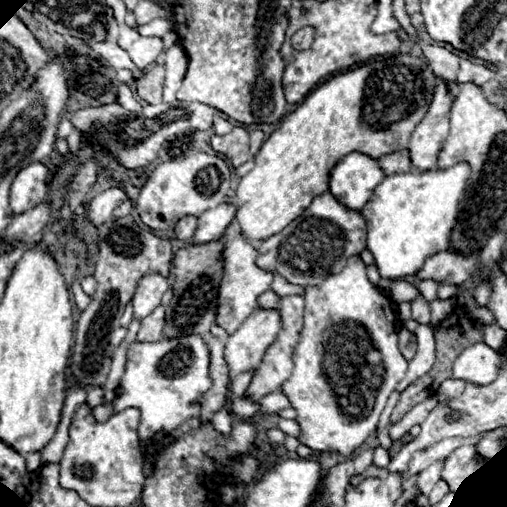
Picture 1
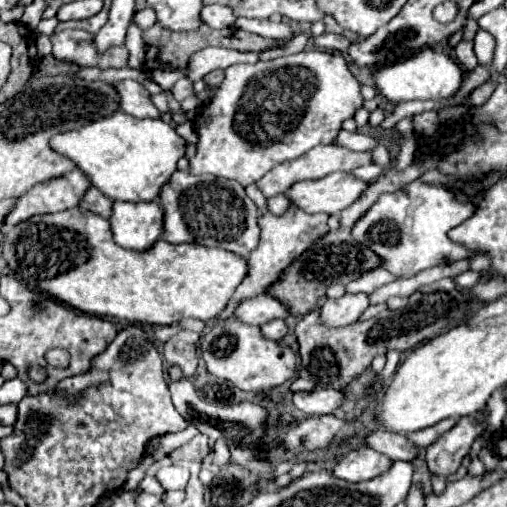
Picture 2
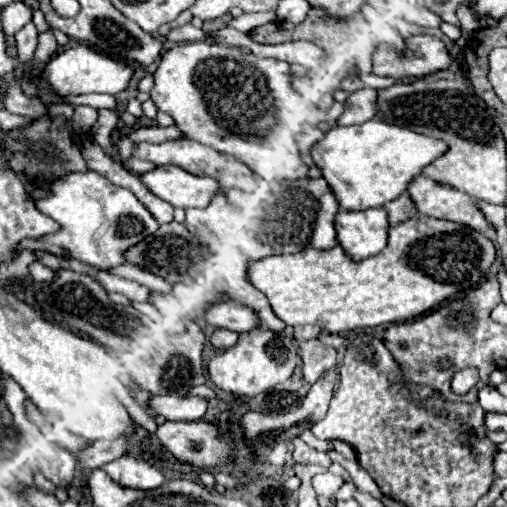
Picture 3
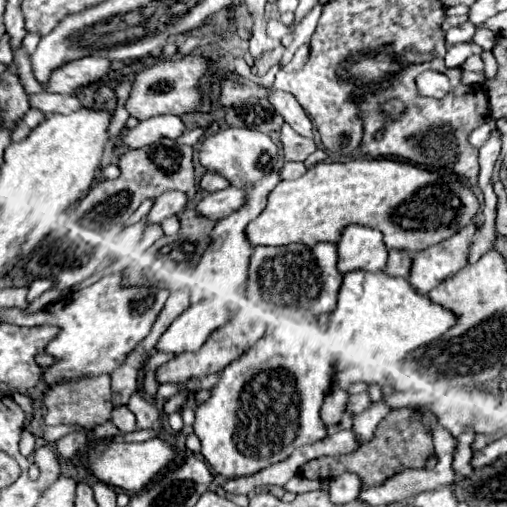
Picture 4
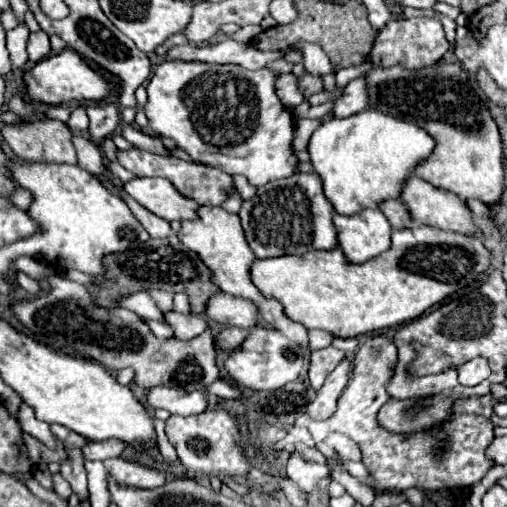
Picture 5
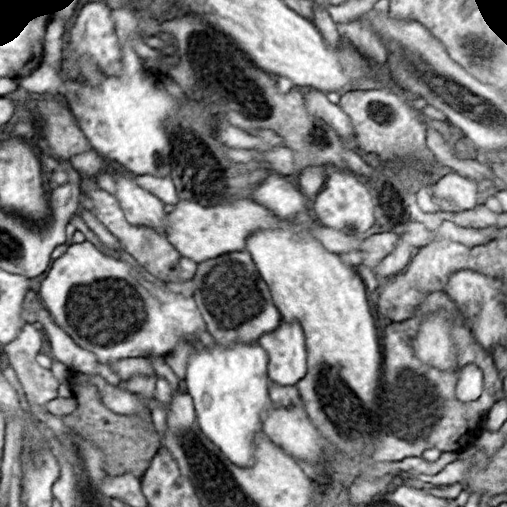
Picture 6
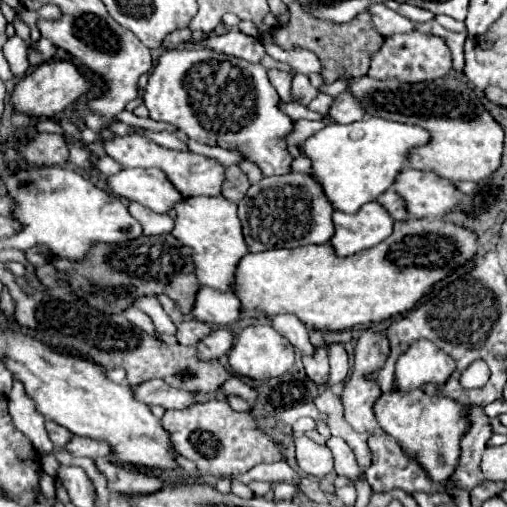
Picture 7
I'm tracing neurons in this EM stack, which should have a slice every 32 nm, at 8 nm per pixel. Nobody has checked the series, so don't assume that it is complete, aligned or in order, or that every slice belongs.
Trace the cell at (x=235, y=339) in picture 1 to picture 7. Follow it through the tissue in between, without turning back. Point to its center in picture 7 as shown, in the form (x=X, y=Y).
(x=147, y=186)

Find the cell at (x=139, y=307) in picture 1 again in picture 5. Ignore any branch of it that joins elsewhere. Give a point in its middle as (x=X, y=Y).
(x=186, y=326)

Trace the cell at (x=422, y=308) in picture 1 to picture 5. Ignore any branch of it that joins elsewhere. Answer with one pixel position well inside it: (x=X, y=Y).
(x=308, y=84)

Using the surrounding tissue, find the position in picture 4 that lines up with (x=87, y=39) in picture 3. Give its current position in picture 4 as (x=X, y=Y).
(x=146, y=496)

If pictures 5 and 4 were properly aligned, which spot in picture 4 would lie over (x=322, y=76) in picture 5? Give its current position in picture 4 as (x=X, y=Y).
(x=367, y=408)

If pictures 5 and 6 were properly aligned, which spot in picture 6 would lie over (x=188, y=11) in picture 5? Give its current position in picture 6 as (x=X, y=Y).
(x=5, y=339)

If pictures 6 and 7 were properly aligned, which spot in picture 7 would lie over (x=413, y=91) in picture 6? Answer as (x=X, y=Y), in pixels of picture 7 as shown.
(x=207, y=485)

